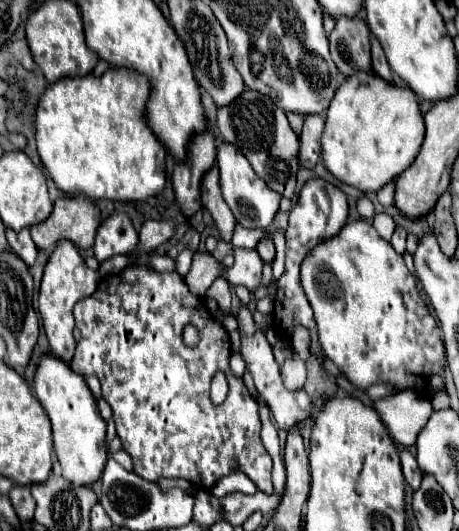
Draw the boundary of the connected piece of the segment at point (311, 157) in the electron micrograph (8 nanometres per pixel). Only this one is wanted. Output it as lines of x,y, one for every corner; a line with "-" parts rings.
307,116
303,130
299,134
299,164
307,170
313,170
319,160
319,138
323,134
323,118

